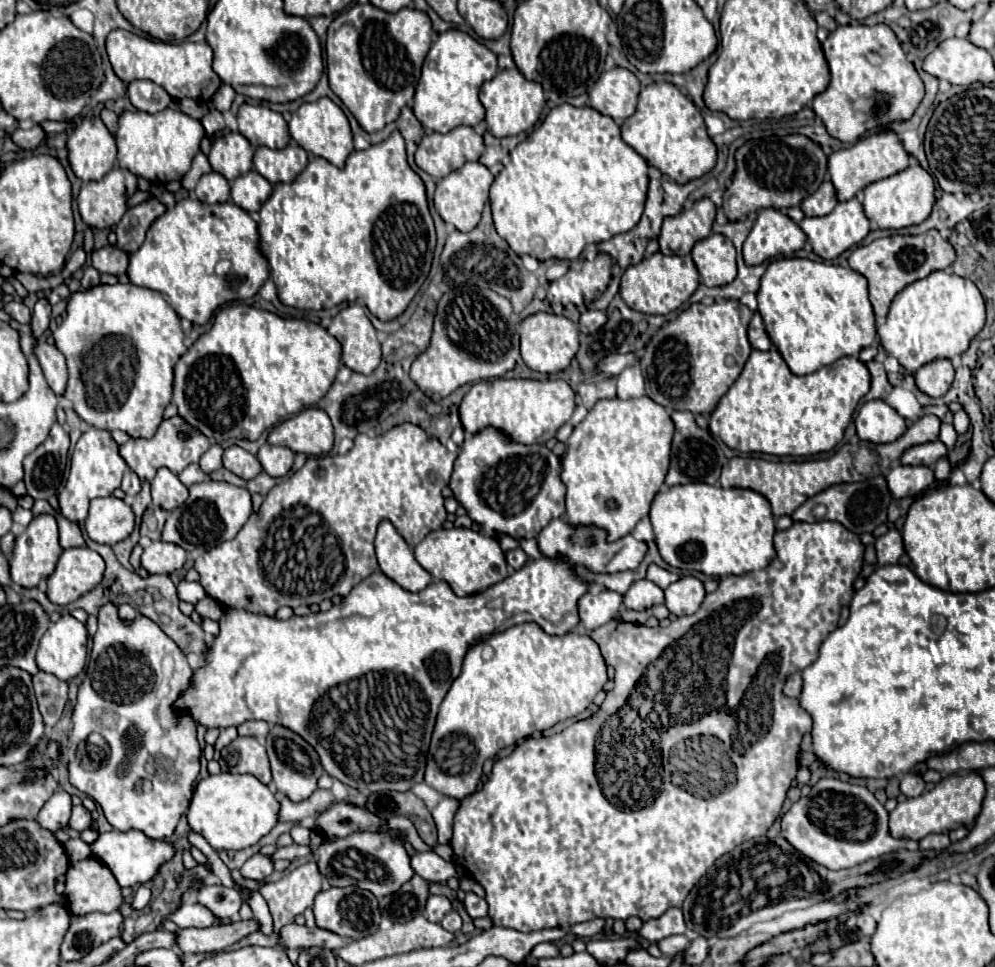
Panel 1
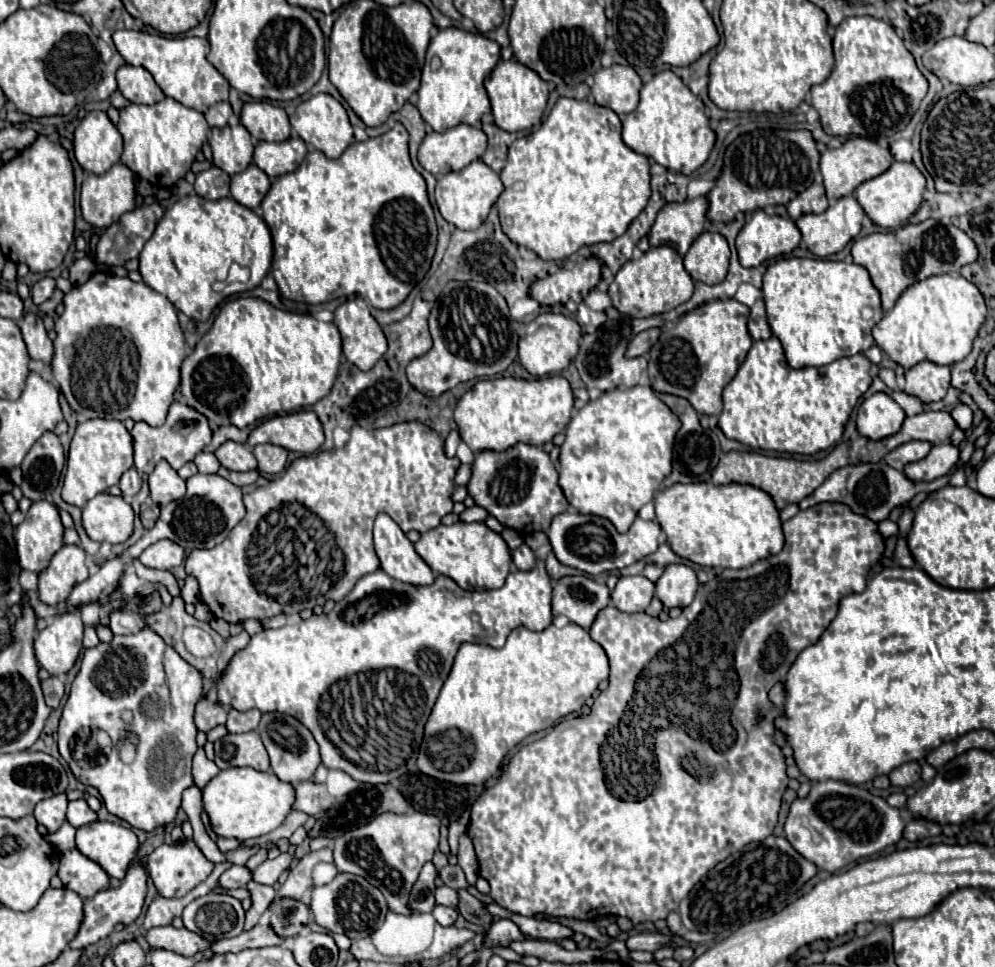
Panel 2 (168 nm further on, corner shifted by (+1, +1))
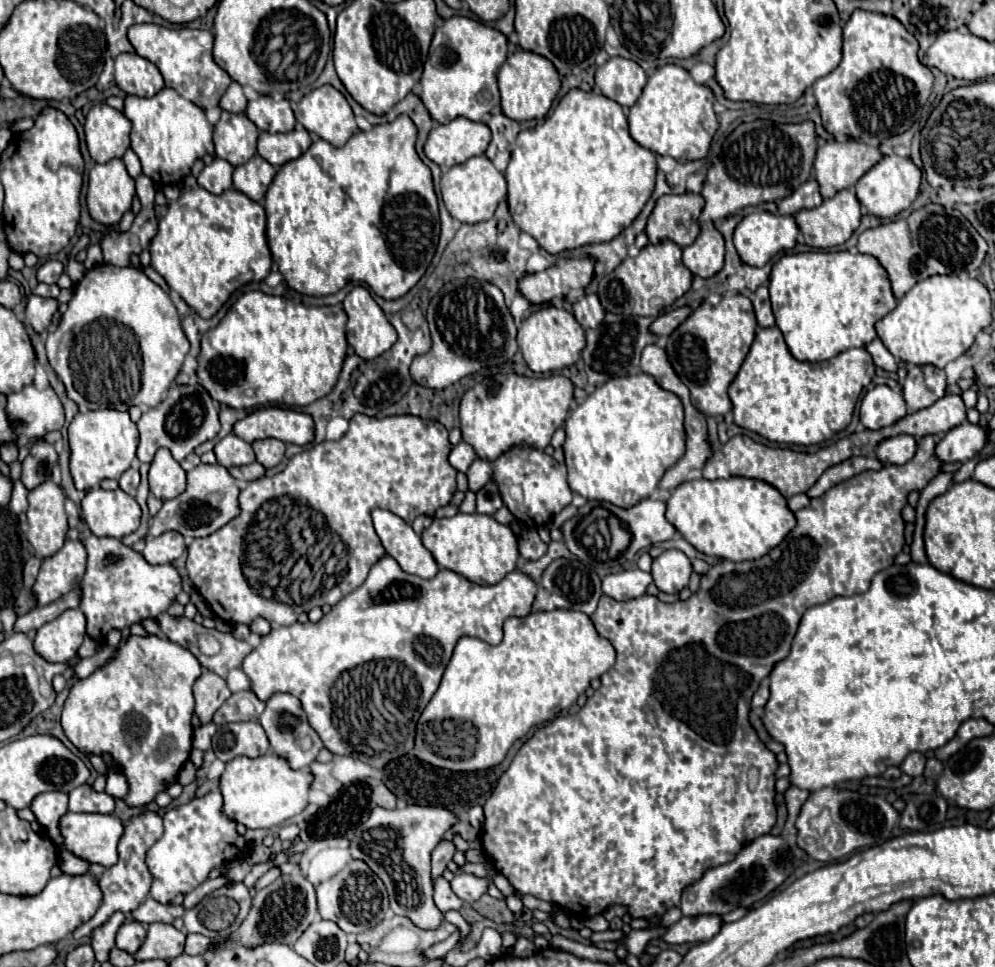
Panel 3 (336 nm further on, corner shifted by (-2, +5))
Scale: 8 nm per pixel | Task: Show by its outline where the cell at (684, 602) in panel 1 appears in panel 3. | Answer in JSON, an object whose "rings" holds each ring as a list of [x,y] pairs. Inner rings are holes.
{"rings":[[[665,550],[651,564],[651,576],[661,592],[677,594],[689,584],[691,560],[679,550]]]}

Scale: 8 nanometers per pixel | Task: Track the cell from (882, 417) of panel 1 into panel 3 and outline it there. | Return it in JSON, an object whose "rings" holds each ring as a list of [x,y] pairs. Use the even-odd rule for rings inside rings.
{"rings":[[[875,386],[873,390],[869,390],[863,400],[861,400],[861,422],[869,428],[869,430],[879,430],[885,426],[895,424],[897,420],[901,420],[907,414],[907,404],[903,400],[903,396],[899,392],[893,392],[889,386]]]}

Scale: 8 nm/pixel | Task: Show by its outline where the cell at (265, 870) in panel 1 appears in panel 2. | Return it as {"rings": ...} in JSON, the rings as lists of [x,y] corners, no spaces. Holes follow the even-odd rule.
{"rings":[[[232,866],[220,876],[220,886],[222,888],[244,888],[252,880],[252,870],[248,866]]]}

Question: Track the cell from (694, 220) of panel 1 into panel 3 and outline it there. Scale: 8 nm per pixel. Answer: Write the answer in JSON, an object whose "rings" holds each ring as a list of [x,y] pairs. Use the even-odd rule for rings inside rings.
{"rings":[[[667,194],[661,196],[647,220],[645,234],[651,244],[673,240],[675,244],[689,246],[699,234],[699,214],[703,210],[701,194]]]}

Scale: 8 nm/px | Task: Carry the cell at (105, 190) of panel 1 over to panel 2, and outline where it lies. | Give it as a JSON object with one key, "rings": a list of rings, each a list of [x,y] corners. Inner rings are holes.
{"rings":[[[122,162],[114,164],[106,174],[96,176],[90,174],[82,182],[82,192],[80,192],[80,208],[82,216],[88,224],[96,228],[108,228],[112,222],[116,222],[124,212],[134,210],[134,198],[136,198],[136,184],[134,184],[134,172],[124,166]]]}

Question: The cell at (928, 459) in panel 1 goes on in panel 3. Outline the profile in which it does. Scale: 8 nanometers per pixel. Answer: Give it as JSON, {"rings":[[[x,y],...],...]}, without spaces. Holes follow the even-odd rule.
{"rings":[[[893,436],[881,440],[877,446],[877,458],[883,464],[905,464],[915,454],[915,438],[913,436]]]}

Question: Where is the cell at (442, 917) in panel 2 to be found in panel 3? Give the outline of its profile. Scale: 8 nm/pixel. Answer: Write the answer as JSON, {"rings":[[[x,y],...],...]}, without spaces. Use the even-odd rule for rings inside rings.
{"rings":[[[439,876],[435,882],[435,906],[441,910],[441,912],[447,912],[447,910],[459,910],[463,906],[463,900],[459,900],[459,896],[455,896],[455,892],[451,892],[451,886],[449,882]]]}

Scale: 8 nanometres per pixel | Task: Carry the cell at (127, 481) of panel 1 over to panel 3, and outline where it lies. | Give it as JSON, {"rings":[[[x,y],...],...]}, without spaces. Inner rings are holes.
{"rings":[[[133,468],[125,470],[125,472],[123,472],[123,476],[119,478],[119,488],[121,488],[121,490],[125,490],[129,496],[135,496],[137,486],[139,486],[139,472],[137,472],[137,470],[133,470]]]}

